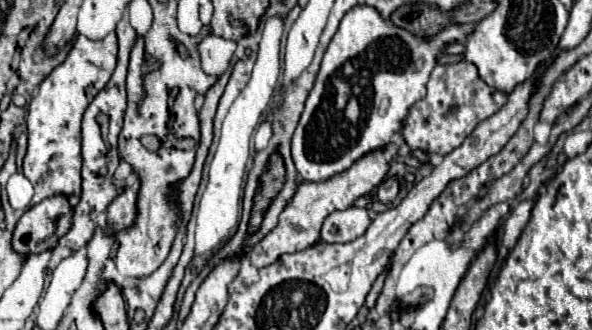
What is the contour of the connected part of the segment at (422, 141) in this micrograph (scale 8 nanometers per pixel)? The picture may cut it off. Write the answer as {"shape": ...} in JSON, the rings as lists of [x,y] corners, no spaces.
{"shape":[[[462,60],[458,64],[438,64],[432,70],[428,82],[428,94],[416,102],[404,120],[402,136],[412,150],[432,150],[440,154],[450,154],[474,128],[494,116],[498,108],[506,104],[506,94],[490,88],[480,76],[474,64]]]}

